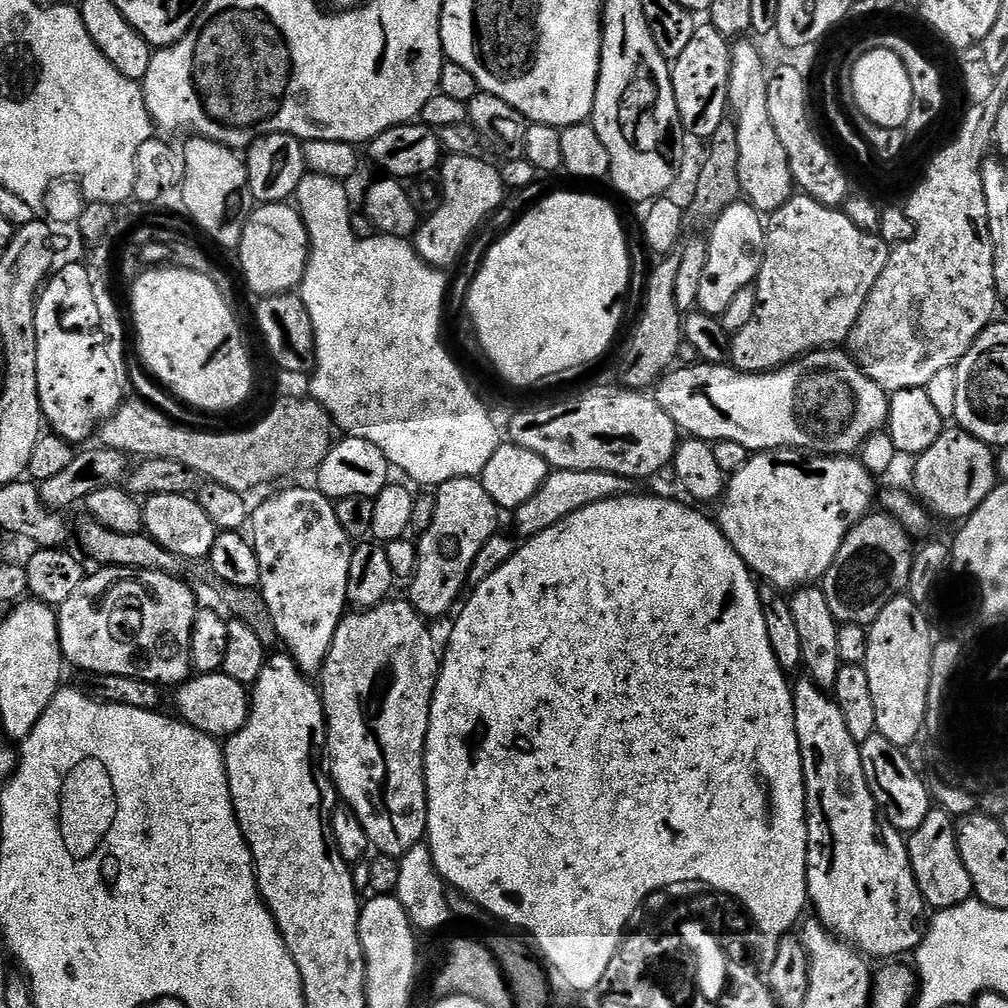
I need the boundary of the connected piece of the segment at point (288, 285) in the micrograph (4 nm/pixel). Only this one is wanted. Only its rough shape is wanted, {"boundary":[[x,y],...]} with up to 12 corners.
{"boundary":[[291,203],[260,204],[238,249],[257,297],[299,289],[308,231]]}

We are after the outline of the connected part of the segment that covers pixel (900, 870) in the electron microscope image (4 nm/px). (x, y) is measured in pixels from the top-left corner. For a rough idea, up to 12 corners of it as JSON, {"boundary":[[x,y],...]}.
{"boundary":[[792,688],[808,899],[865,956],[930,923],[835,699]]}

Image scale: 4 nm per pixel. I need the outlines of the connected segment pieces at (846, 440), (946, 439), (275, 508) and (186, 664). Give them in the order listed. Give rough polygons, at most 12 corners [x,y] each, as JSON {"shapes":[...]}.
{"shapes":[[[847,351],[771,372],[676,366],[654,395],[677,429],[859,453],[889,393]],[[956,426],[915,457],[915,495],[963,522],[998,483],[993,449]],[[315,486],[255,505],[258,589],[319,677],[354,541]],[[101,567],[58,606],[81,673],[193,675],[179,576]]]}

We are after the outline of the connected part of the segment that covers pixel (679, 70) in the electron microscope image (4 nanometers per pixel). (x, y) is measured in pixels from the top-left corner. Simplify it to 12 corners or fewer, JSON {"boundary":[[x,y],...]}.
{"boundary":[[694,30],[670,67],[680,128],[709,139],[730,108],[729,41]]}

